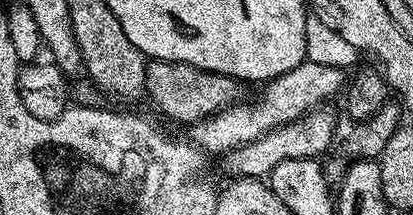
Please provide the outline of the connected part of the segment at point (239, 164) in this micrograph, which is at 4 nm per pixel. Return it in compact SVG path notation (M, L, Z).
M320 108L311 111L304 117L274 129L256 141L244 146L235 146L233 150L227 150L224 155L227 172L235 179L256 178L260 180L267 177L276 164L282 163L286 159L317 159L321 157L320 154L329 148L336 128L333 114L325 110Z

